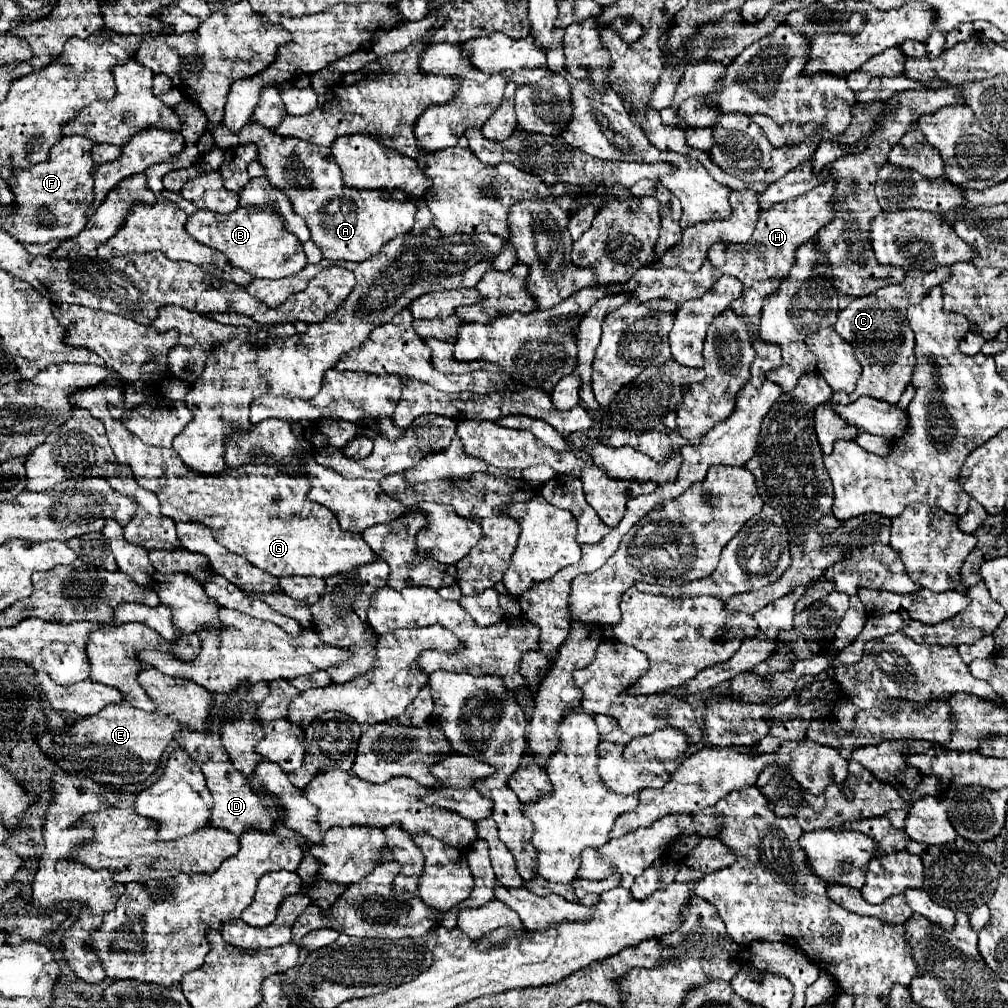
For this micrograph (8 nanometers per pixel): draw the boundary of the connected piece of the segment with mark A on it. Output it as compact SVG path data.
M247 123L237 133L237 141L255 141L257 161L265 167L265 175L277 189L283 189L283 193L289 195L295 213L305 219L313 241L321 247L325 259L371 259L393 237L405 235L413 229L413 217L417 213L413 199L393 201L387 199L385 191L347 187L329 147L313 145L295 137L279 137L273 129L259 123Z

